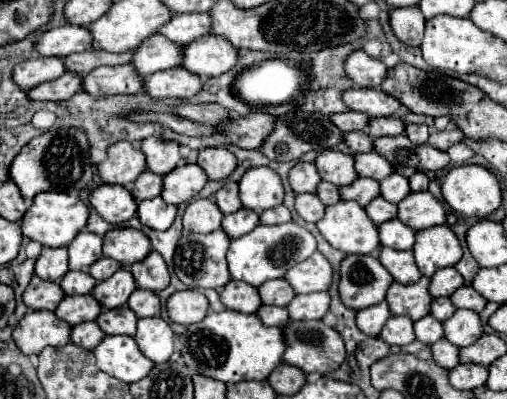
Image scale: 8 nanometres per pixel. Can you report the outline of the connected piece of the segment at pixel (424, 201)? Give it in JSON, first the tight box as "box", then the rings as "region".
{"box":[398,192,446,230],"region":[[[410,192],[410,196],[398,204],[398,220],[412,230],[422,230],[426,226],[444,224],[446,212],[430,192]]]}

